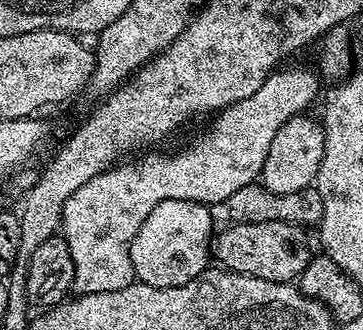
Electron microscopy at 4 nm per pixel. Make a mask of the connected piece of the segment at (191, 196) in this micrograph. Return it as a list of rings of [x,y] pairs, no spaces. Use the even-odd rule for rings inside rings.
[[[285,67],[271,71],[252,97],[221,108],[211,118],[215,119],[210,128],[196,136],[187,147],[171,155],[146,155],[135,163],[115,165],[80,185],[80,189],[68,197],[60,234],[68,241],[72,252],[75,296],[108,293],[135,282],[130,256],[132,237],[140,233],[144,217],[148,217],[160,201],[180,199],[222,205],[236,189],[244,189],[244,185],[261,176],[268,149],[272,149],[272,137],[280,133],[280,125],[298,118],[318,95],[319,76],[313,70]]]

